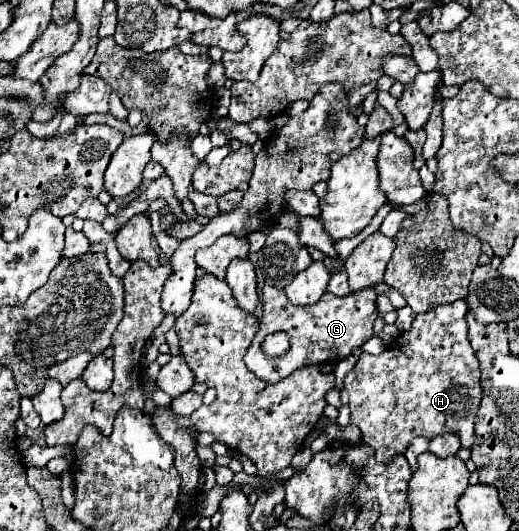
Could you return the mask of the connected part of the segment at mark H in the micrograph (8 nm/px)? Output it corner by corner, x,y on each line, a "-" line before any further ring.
466,300
436,306
418,314
412,328
400,334
380,354
362,354
356,366
346,374
344,386
350,394
352,424
360,426
362,442
372,446
376,458
384,464
404,454
416,436
436,438
440,434
458,434
464,448
474,446
474,420
482,400
480,366
470,350

